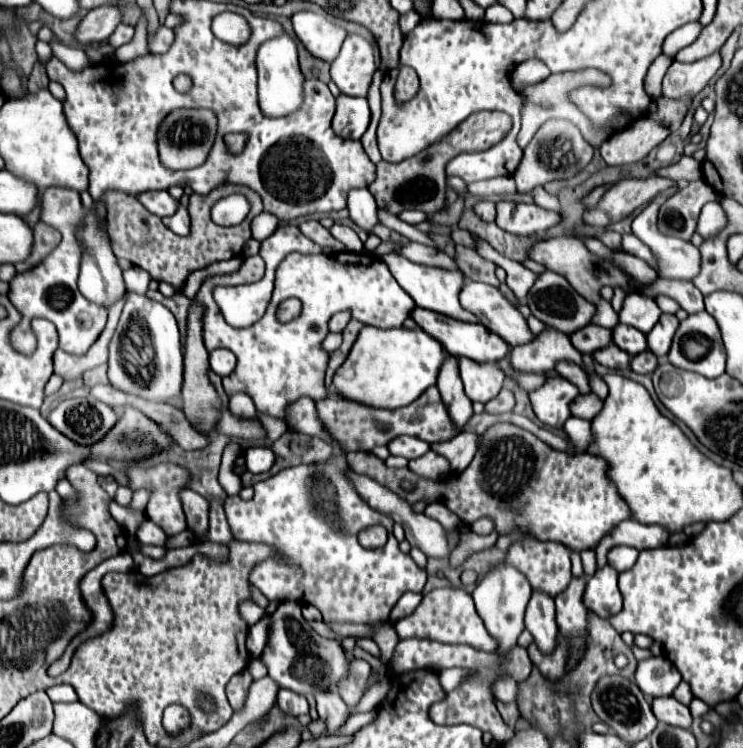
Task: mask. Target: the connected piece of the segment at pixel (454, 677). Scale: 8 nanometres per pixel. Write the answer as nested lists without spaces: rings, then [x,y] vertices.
[[[442,670],[440,672],[440,686],[448,692],[460,684],[460,678],[466,674],[466,670]]]

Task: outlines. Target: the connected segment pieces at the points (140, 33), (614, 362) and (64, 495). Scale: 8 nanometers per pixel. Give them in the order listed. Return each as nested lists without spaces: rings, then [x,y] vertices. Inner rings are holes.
[[[142,16],[138,26],[136,26],[136,34],[134,34],[134,40],[128,42],[126,46],[120,46],[116,50],[116,60],[120,64],[126,64],[128,60],[134,60],[134,58],[140,58],[140,56],[146,56],[150,54],[148,50],[148,40],[146,40],[146,18]]]
[[[610,344],[610,346],[606,346],[604,350],[598,350],[598,352],[594,354],[594,360],[596,360],[598,364],[606,366],[606,368],[622,370],[622,368],[628,368],[628,366],[630,366],[630,360],[632,360],[632,358],[630,358],[624,350],[620,350],[618,346]]]
[[[62,478],[62,482],[58,482],[56,492],[58,492],[58,494],[60,494],[60,498],[62,498],[62,500],[66,500],[66,502],[68,502],[68,500],[74,500],[74,498],[78,496],[78,492],[74,490],[74,486],[72,486],[66,478]]]

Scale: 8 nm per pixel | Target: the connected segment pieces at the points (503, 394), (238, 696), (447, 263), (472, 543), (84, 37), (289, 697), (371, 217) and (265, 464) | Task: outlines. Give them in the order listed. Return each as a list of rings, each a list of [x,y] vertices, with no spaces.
[[[502,388],[496,398],[492,398],[490,402],[486,402],[486,412],[488,414],[510,412],[512,408],[514,408],[514,394],[508,388]]]
[[[248,670],[236,674],[236,678],[232,678],[228,682],[226,692],[228,692],[228,700],[234,700],[234,712],[240,712],[244,708],[250,684],[252,684],[252,676],[250,676]]]
[[[408,242],[406,246],[402,246],[398,250],[400,256],[412,260],[412,262],[418,262],[418,264],[428,264],[428,266],[438,266],[438,268],[446,268],[446,270],[452,270],[452,268],[458,268],[454,264],[454,260],[444,252],[444,250],[436,250],[436,248],[430,248],[430,246],[424,246],[424,244],[418,244],[418,242]]]
[[[470,530],[464,534],[460,534],[460,543],[456,547],[456,550],[452,552],[452,556],[450,556],[450,564],[452,566],[460,566],[464,562],[464,558],[468,558],[468,554],[494,546],[496,540],[498,540],[498,536],[500,534],[496,530],[492,534],[488,534],[486,538],[480,538],[480,535]]]
[[[110,4],[98,6],[82,18],[76,30],[76,40],[80,46],[90,42],[102,42],[112,36],[112,32],[120,22],[122,22],[122,10],[118,6],[110,6]]]
[[[280,690],[276,704],[278,704],[280,712],[286,716],[298,718],[302,714],[308,714],[308,700],[292,690]]]
[[[352,188],[348,192],[348,210],[350,210],[350,218],[362,230],[372,232],[374,224],[378,222],[378,208],[368,188]]]
[[[266,446],[248,448],[248,450],[244,450],[244,462],[246,462],[246,468],[252,474],[260,474],[260,472],[266,472],[266,470],[272,468],[274,452],[270,448],[266,448]]]

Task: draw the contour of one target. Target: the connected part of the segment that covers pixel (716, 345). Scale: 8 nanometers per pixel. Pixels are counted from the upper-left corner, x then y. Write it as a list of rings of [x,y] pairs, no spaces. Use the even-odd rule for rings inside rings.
[[[708,312],[690,314],[686,320],[682,320],[680,328],[676,330],[676,336],[672,340],[668,360],[676,368],[698,372],[706,378],[722,376],[724,374],[724,364],[726,364],[726,354],[724,354],[724,346],[722,346],[722,338],[720,338],[720,330],[718,330],[716,320]]]

